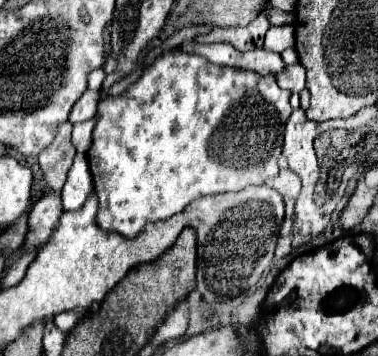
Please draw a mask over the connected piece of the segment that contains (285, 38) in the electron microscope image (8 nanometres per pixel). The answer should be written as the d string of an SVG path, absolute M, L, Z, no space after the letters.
M287 24L287 26L271 26L267 36L265 36L265 50L269 52L275 52L275 54L281 54L285 48L293 46L295 44L295 38L293 38L293 26Z

